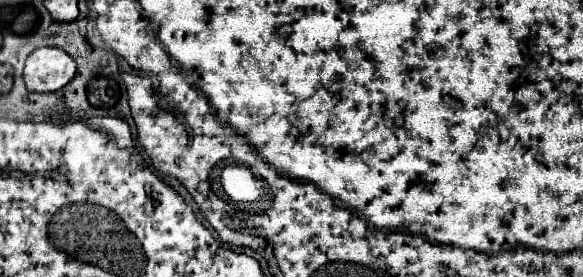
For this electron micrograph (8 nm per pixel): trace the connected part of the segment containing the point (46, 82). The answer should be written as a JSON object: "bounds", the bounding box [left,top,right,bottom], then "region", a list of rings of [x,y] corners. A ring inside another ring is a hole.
{"bounds":[25,47,75,93],"region":[[[41,47],[25,63],[25,87],[31,93],[51,93],[65,87],[75,75],[75,61],[61,49]]]}

